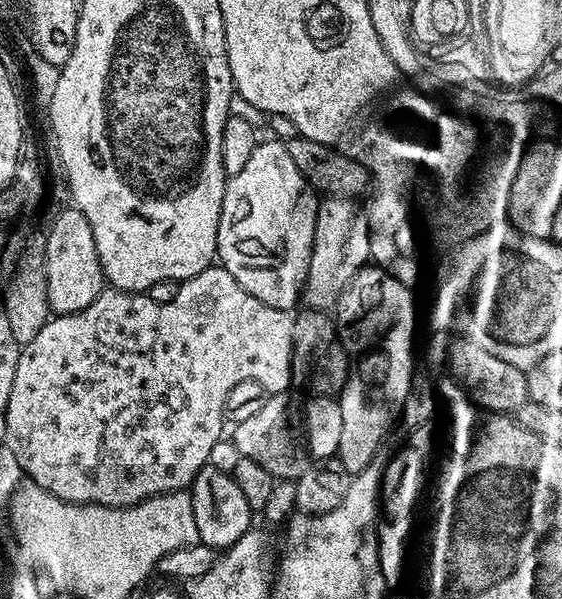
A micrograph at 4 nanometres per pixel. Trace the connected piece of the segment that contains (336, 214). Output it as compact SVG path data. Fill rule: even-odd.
M325 195L316 206L314 222L314 246L310 254L310 270L306 270L306 282L302 300L312 310L335 309L342 290L369 263L370 230L368 217L355 199L350 196Z

